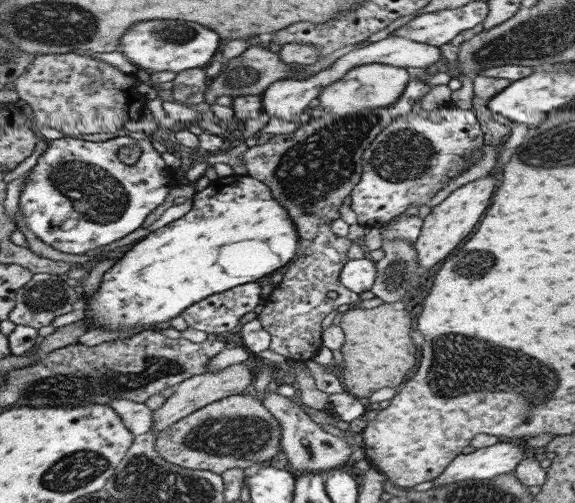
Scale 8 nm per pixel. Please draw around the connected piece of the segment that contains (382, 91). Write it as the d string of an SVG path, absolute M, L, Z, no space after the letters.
M372 62L350 68L342 77L328 83L320 89L318 98L314 104L323 108L327 115L348 116L358 114L366 108L386 108L398 100L406 86L406 82L412 77L406 69L396 66L388 66Z

